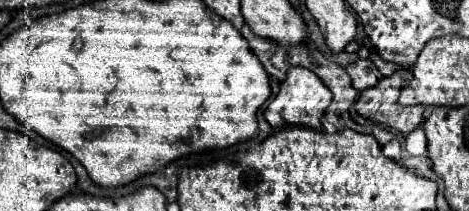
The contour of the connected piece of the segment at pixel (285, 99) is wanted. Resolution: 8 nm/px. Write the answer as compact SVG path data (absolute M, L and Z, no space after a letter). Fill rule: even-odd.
M289 69L287 79L281 83L279 95L265 109L265 119L275 131L287 129L291 125L301 125L301 127L321 131L323 129L321 117L323 117L325 109L329 107L331 99L333 99L331 91L319 81L319 77L315 73L311 73L307 69Z

